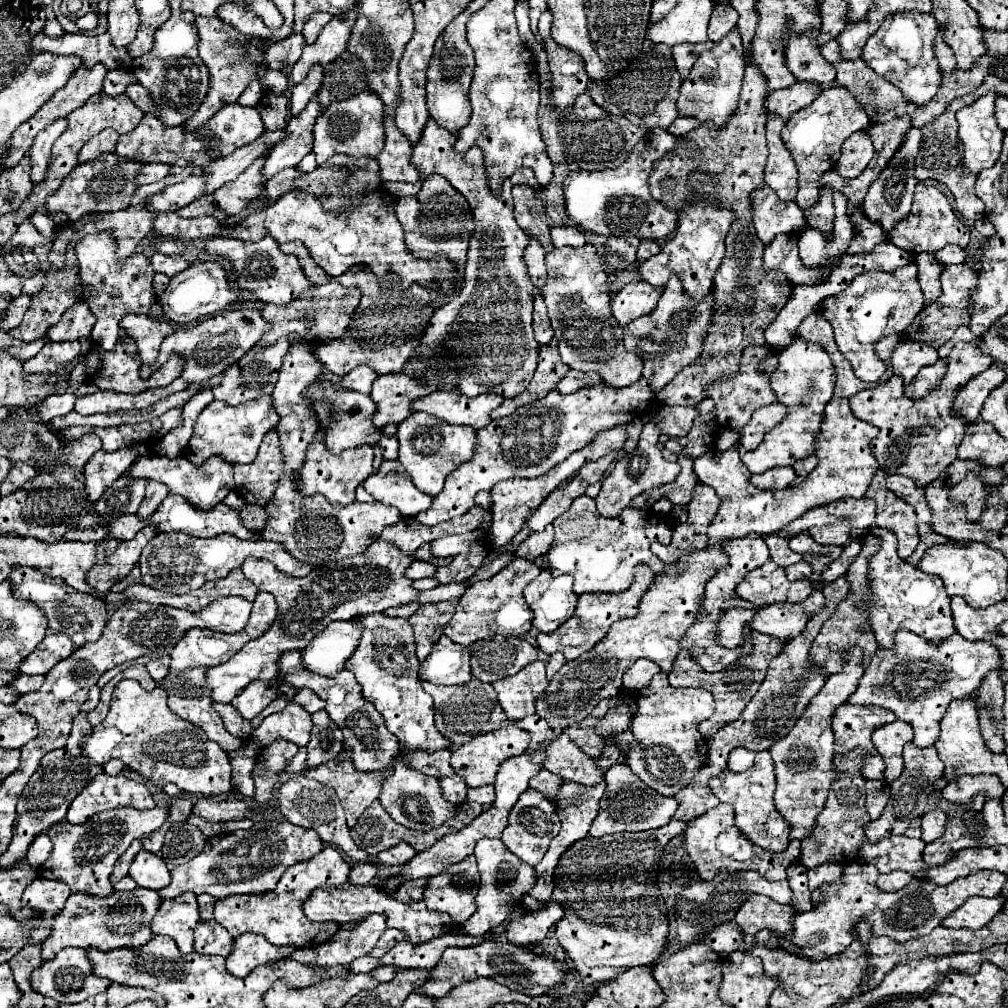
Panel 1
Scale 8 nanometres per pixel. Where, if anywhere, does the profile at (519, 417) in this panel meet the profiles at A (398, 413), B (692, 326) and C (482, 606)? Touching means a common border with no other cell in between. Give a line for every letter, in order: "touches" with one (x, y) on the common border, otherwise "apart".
A: apart
B: touches (648, 385)
C: apart

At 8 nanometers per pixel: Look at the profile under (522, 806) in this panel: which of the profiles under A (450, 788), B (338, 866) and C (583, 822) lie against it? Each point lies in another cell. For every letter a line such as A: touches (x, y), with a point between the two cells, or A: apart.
A: apart
B: apart
C: touches (555, 835)

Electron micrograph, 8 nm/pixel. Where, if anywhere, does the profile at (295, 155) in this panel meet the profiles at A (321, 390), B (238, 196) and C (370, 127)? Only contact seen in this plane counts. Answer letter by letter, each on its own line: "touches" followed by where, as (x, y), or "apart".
A: apart
B: touches (261, 169)
C: touches (312, 131)

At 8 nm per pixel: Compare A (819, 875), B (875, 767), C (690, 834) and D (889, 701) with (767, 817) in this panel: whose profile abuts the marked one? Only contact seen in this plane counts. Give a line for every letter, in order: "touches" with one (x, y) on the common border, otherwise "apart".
A: apart
B: apart
C: touches (757, 845)
D: apart

